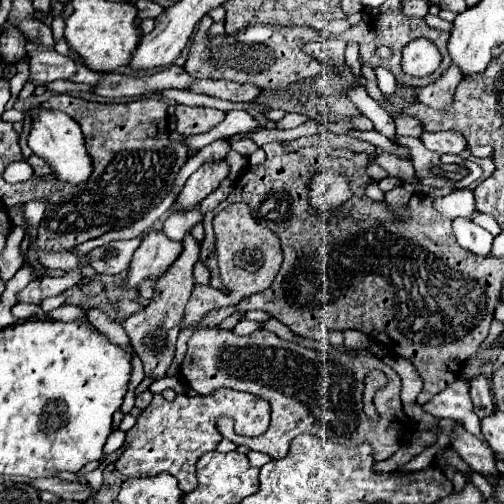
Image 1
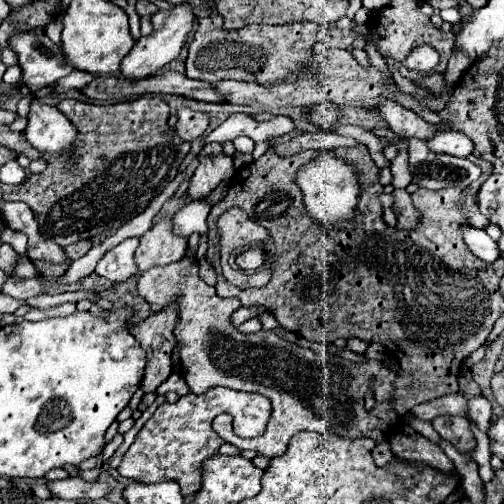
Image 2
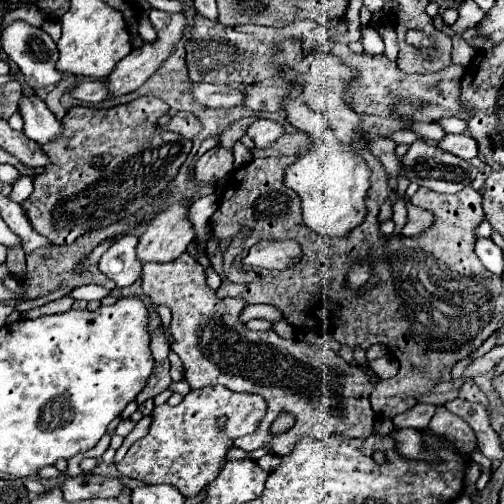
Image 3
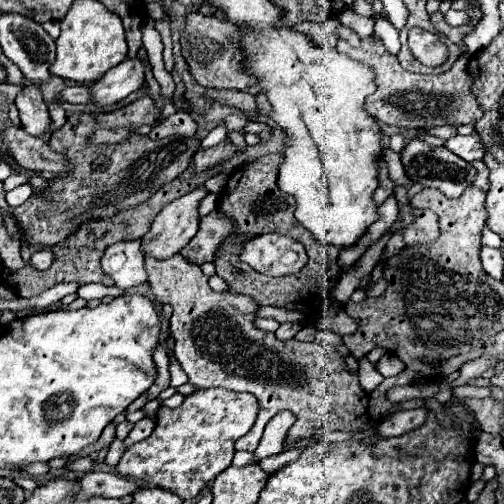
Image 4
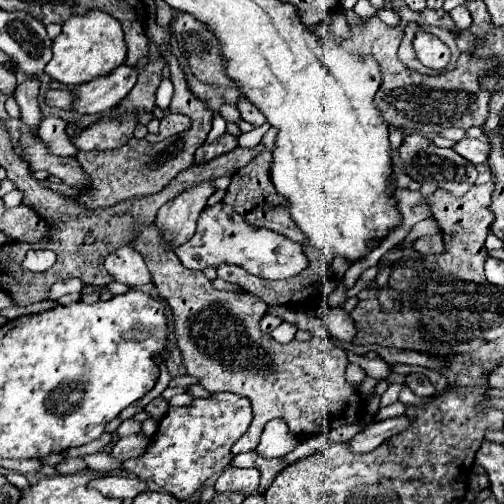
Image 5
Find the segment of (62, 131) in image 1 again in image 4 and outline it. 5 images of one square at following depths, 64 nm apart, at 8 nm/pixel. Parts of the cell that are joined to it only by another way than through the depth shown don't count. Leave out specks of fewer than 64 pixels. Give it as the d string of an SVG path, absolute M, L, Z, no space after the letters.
M34 84L22 86L22 90L16 96L16 106L20 112L22 128L32 136L44 136L44 130L48 128L50 118L38 86Z

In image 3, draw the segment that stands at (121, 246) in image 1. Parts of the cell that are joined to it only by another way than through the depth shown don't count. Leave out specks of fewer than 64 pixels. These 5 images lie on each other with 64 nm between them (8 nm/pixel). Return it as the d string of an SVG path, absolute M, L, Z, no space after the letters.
M122 236L100 258L100 272L116 282L118 288L130 286L142 278L142 266L136 256L138 236Z

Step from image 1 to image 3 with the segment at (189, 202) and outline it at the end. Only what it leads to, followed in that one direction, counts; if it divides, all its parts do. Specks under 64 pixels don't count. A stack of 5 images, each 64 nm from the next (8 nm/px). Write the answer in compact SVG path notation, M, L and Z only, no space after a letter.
M216 146L198 158L194 176L198 182L210 186L216 182L214 178L224 178L234 170L232 162L234 162L232 150L224 148L224 146Z

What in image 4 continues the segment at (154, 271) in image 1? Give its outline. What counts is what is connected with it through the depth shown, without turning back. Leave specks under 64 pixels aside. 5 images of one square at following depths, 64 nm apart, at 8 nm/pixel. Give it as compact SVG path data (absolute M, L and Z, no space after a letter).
M204 186L166 204L152 222L150 232L142 238L142 252L158 260L178 254L198 232L198 206L208 194Z

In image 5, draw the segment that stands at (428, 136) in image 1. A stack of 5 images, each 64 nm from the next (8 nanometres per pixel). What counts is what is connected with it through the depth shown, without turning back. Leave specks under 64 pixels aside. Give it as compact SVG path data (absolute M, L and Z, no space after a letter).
M464 138L454 146L460 156L470 160L472 164L486 164L490 156L490 144L488 140L474 140L474 138Z

